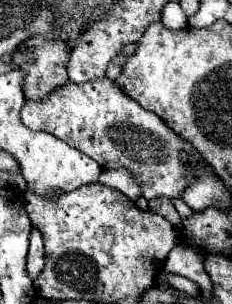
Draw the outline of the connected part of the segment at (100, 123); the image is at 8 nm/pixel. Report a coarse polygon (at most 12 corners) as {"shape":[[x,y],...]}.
{"shape":[[106,77],[26,101],[26,127],[144,197],[176,199],[196,153]]}

